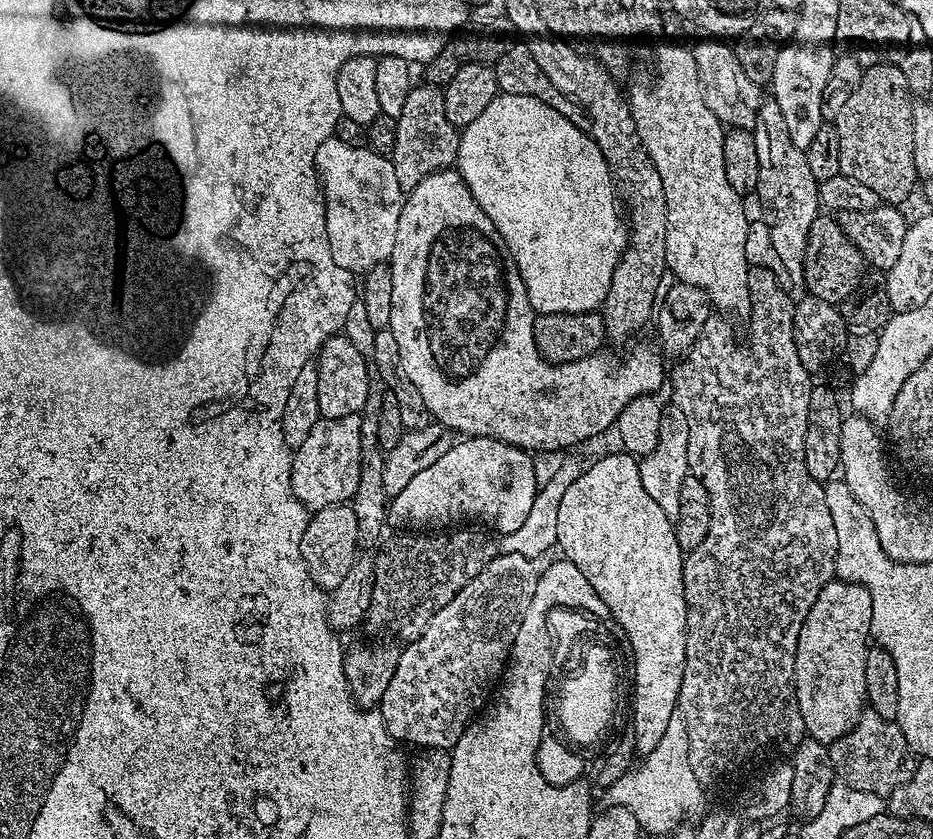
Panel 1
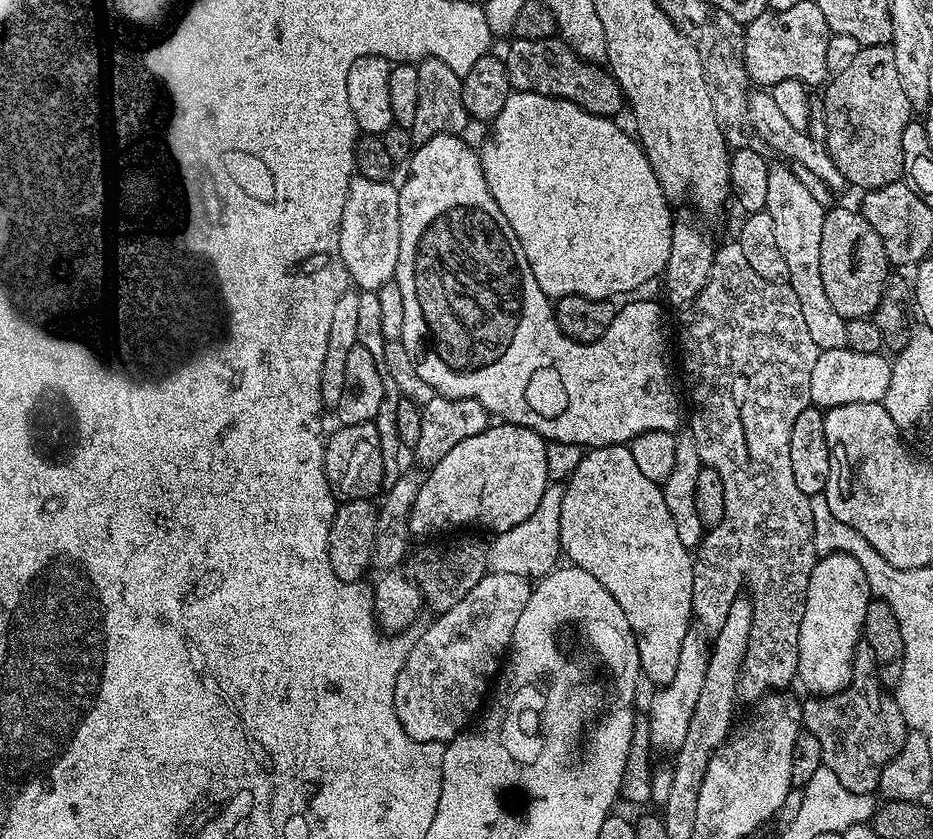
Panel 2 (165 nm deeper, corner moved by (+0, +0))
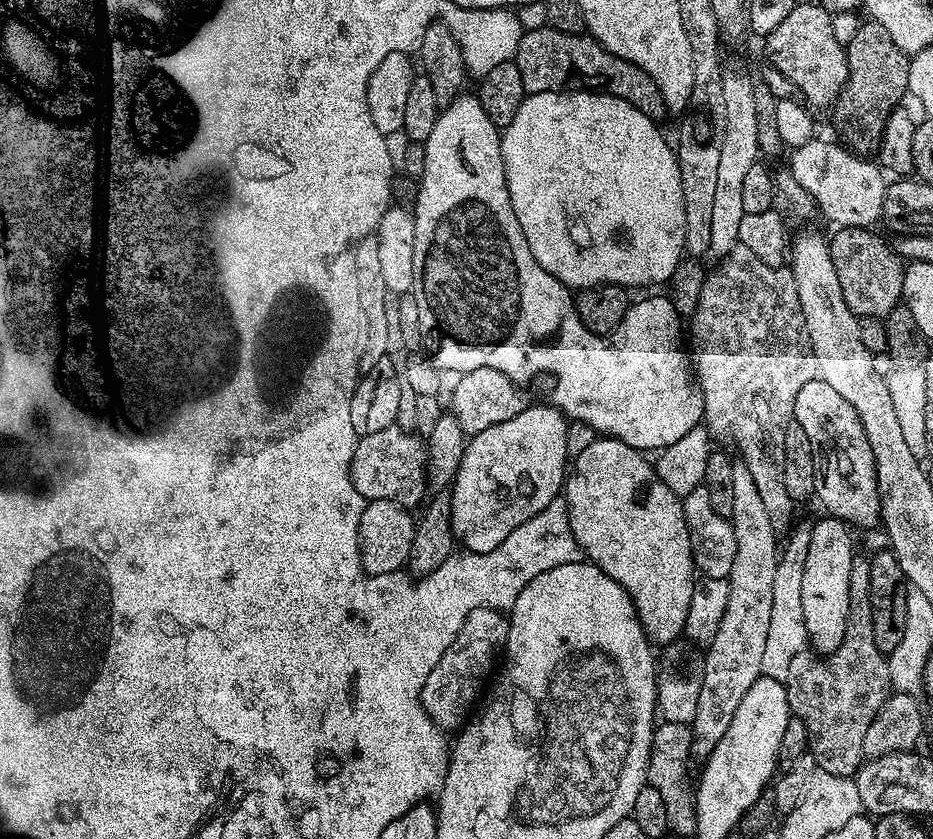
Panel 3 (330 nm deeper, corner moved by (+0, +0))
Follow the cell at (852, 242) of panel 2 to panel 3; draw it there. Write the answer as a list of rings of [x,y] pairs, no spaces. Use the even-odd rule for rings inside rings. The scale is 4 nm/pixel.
[[[836,228],[828,240],[830,258],[834,262],[834,270],[838,273],[838,282],[842,286],[842,298],[846,298],[846,306],[857,316],[879,316],[890,314],[901,303],[903,297],[903,276],[905,261],[901,260],[895,247],[888,244],[872,228]]]

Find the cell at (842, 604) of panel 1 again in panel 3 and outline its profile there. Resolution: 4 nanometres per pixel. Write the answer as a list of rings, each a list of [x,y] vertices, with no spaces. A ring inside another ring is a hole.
[[[823,518],[811,525],[810,546],[806,550],[802,574],[802,607],[806,622],[806,634],[811,651],[829,656],[846,634],[846,622],[850,614],[850,566],[853,529],[842,520]]]

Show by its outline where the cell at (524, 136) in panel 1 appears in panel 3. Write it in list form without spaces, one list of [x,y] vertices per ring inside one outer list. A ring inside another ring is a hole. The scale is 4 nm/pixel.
[[[565,90],[563,92],[533,92],[525,95],[518,106],[518,114],[509,124],[503,125],[500,145],[502,146],[502,162],[506,172],[506,186],[510,194],[510,202],[514,206],[514,214],[518,218],[518,226],[522,226],[522,234],[526,238],[526,246],[530,246],[530,254],[546,270],[546,274],[554,274],[558,282],[567,288],[579,290],[596,288],[600,284],[621,284],[623,288],[635,290],[643,284],[667,285],[680,261],[685,259],[684,243],[686,242],[686,206],[682,198],[682,174],[678,166],[676,149],[666,137],[660,133],[661,125],[655,120],[646,118],[642,110],[630,106],[617,96],[605,92],[591,90]]]

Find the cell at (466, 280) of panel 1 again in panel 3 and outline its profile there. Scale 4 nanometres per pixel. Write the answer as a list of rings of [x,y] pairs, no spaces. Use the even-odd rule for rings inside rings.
[[[461,94],[456,99],[439,109],[439,116],[434,122],[434,128],[430,131],[429,138],[423,142],[425,152],[422,176],[418,179],[420,189],[416,192],[416,208],[412,213],[412,257],[414,258],[414,278],[410,295],[416,303],[416,324],[424,335],[424,344],[430,351],[430,358],[442,370],[453,374],[463,374],[470,370],[489,368],[490,370],[502,370],[506,378],[521,386],[528,386],[535,376],[545,372],[553,376],[556,381],[552,384],[551,403],[564,413],[569,421],[577,424],[585,424],[594,429],[604,438],[620,440],[626,446],[639,448],[645,454],[655,453],[666,446],[674,446],[678,438],[690,434],[690,430],[701,427],[704,419],[704,391],[694,375],[693,365],[690,363],[689,353],[686,351],[686,336],[680,333],[682,317],[667,295],[648,296],[645,300],[629,303],[626,310],[626,318],[615,330],[606,336],[598,336],[578,318],[578,310],[574,299],[573,289],[567,288],[554,274],[546,274],[542,266],[530,254],[530,246],[526,246],[526,238],[522,234],[522,226],[518,226],[518,218],[514,214],[514,206],[510,202],[510,194],[506,186],[506,172],[502,162],[502,146],[500,145],[501,129],[492,121],[490,114],[482,110],[479,95]]]

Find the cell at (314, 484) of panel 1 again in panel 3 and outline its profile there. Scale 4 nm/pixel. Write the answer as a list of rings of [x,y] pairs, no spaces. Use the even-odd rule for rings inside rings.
[[[393,426],[386,430],[377,430],[374,434],[359,437],[352,460],[348,463],[348,473],[354,482],[354,490],[369,500],[393,500],[396,504],[413,506],[419,502],[424,492],[420,487],[426,484],[426,444],[416,432],[407,430],[403,432],[400,426]]]

